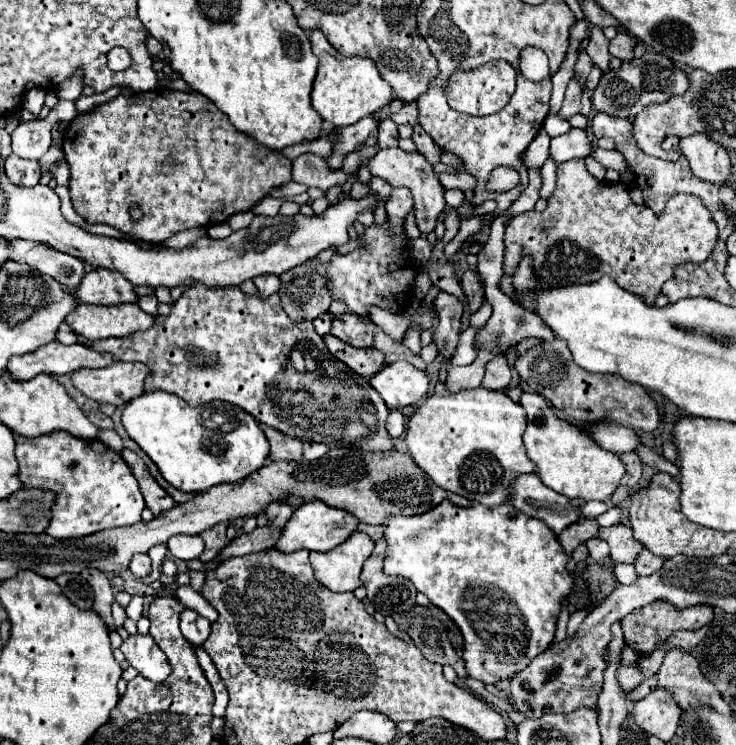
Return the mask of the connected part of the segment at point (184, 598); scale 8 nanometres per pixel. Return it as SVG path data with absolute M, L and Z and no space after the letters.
M191 586L179 588L177 598L179 598L181 602L185 602L189 608L197 610L197 612L199 612L201 616L205 616L207 620L211 620L211 622L215 622L215 620L217 620L217 612L215 612L215 608L211 608L211 606L203 600L203 596L201 596L199 592L195 592Z

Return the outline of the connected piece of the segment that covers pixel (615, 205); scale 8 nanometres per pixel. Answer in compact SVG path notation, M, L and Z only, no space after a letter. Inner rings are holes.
M575 158L571 162L563 162L557 166L557 188L547 202L543 212L525 212L509 220L505 228L505 262L503 262L503 278L501 290L511 296L511 272L521 256L531 254L535 260L535 272L539 278L547 280L547 284L589 284L599 280L601 276L611 276L619 286L629 292L643 296L649 304L653 304L655 296L661 292L661 286L673 276L673 268L679 264L699 264L711 258L711 252L717 244L717 226L709 214L709 210L701 204L699 198L689 194L675 194L663 214L655 216L647 206L637 206L631 202L627 188L619 184L605 184L595 180L587 168L583 158Z

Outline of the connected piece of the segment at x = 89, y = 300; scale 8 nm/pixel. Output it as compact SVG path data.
M99 268L83 276L81 284L73 290L83 304L137 304L139 296L135 286L115 270Z

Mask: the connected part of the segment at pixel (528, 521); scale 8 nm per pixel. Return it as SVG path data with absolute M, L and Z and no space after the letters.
M443 500L431 508L431 512L419 516L391 516L383 526L383 538L387 540L383 572L411 580L431 604L453 618L465 638L463 660L471 678L485 684L497 684L501 678L511 678L553 642L561 598L571 592L573 578L565 568L567 556L559 546L557 536L539 518L515 510L511 504L495 508L473 504L463 508Z

